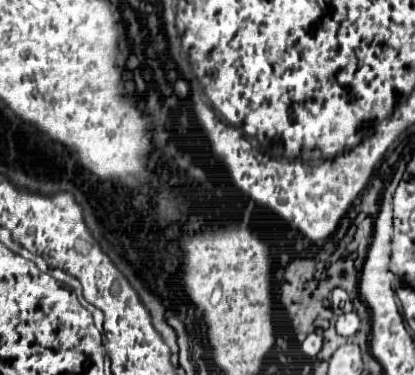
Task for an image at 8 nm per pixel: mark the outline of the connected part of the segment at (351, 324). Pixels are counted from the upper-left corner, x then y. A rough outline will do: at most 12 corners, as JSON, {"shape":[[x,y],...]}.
{"shape":[[356,312],[342,314],[336,322],[340,336],[354,336],[360,326]]}

